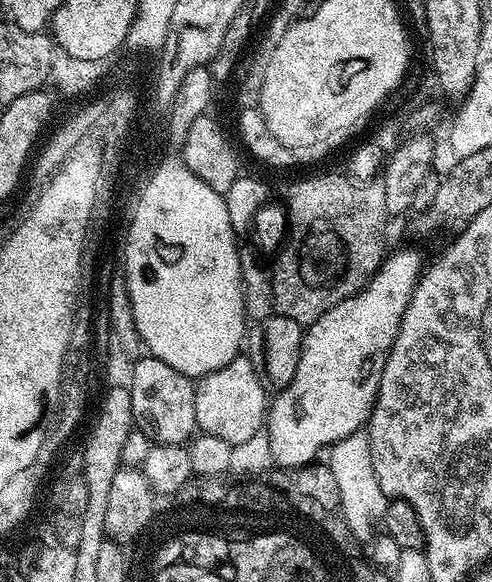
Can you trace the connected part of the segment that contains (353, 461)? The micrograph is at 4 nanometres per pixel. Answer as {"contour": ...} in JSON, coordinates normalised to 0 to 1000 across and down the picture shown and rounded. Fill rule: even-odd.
{"contour":[[[734,737],[711,751],[697,753],[669,770],[667,780],[671,785],[663,789],[663,796],[687,830],[693,883],[711,905],[713,921],[730,931],[746,931],[742,928],[754,919],[760,899],[778,893],[783,868],[789,863],[760,816],[746,742]]]}

